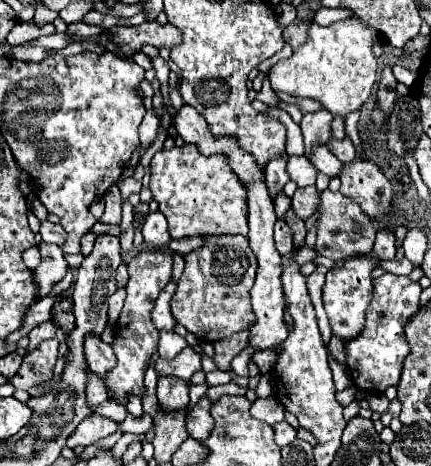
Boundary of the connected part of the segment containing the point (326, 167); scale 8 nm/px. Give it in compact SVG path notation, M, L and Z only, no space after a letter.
M323 144L323 146L313 146L311 162L313 162L313 166L315 166L319 172L327 174L329 178L337 176L337 174L339 174L339 168L343 166L343 164L331 154L331 150L329 150L325 144Z

